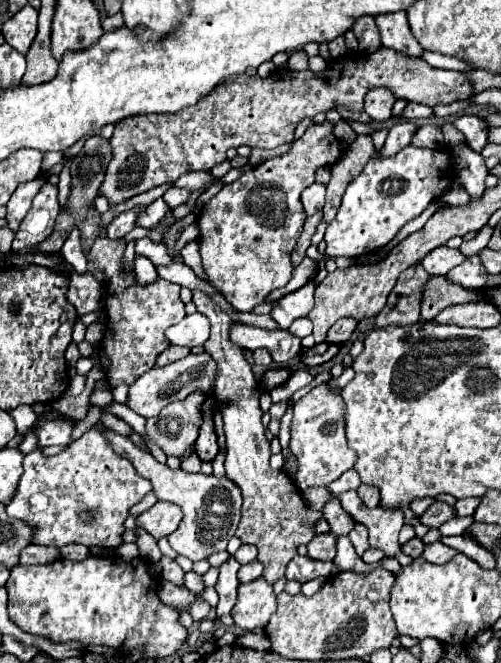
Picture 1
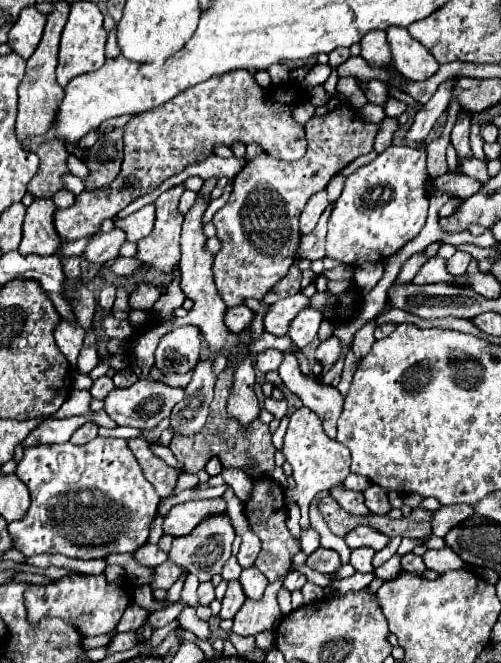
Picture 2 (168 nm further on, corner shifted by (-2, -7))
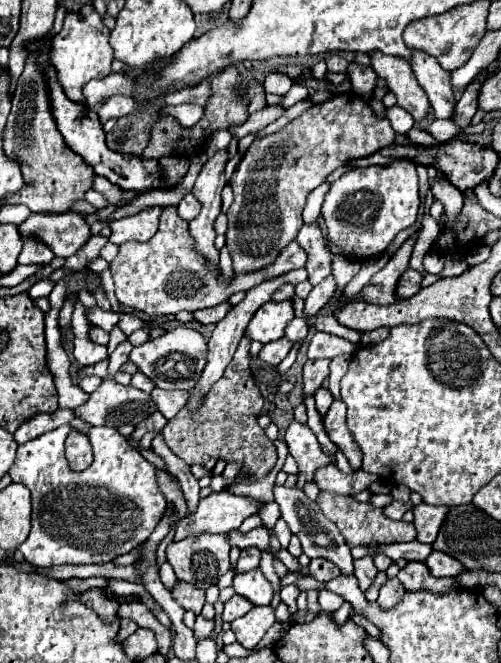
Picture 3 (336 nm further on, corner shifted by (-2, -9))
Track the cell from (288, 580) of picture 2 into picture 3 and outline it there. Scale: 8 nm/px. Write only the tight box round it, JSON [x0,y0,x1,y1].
[280,583,300,613]

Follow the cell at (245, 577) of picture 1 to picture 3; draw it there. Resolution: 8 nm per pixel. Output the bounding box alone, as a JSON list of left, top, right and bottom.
[234,569,274,605]

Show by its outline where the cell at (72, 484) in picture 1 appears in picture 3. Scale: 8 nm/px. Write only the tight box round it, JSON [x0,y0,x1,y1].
[10,425,168,567]

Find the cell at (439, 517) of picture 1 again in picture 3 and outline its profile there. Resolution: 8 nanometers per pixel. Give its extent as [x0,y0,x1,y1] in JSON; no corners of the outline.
[316,491,416,547]

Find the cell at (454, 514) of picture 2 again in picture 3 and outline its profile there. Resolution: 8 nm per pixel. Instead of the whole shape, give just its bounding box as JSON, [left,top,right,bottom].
[414,505,448,543]

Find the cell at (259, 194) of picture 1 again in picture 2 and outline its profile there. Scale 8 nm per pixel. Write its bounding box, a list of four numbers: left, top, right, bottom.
[214,105,380,307]

